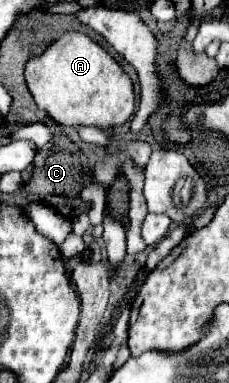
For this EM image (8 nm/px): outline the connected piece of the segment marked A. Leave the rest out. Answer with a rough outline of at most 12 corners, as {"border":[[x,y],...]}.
{"border":[[67,30],[25,66],[35,104],[63,126],[121,126],[129,76]]}

